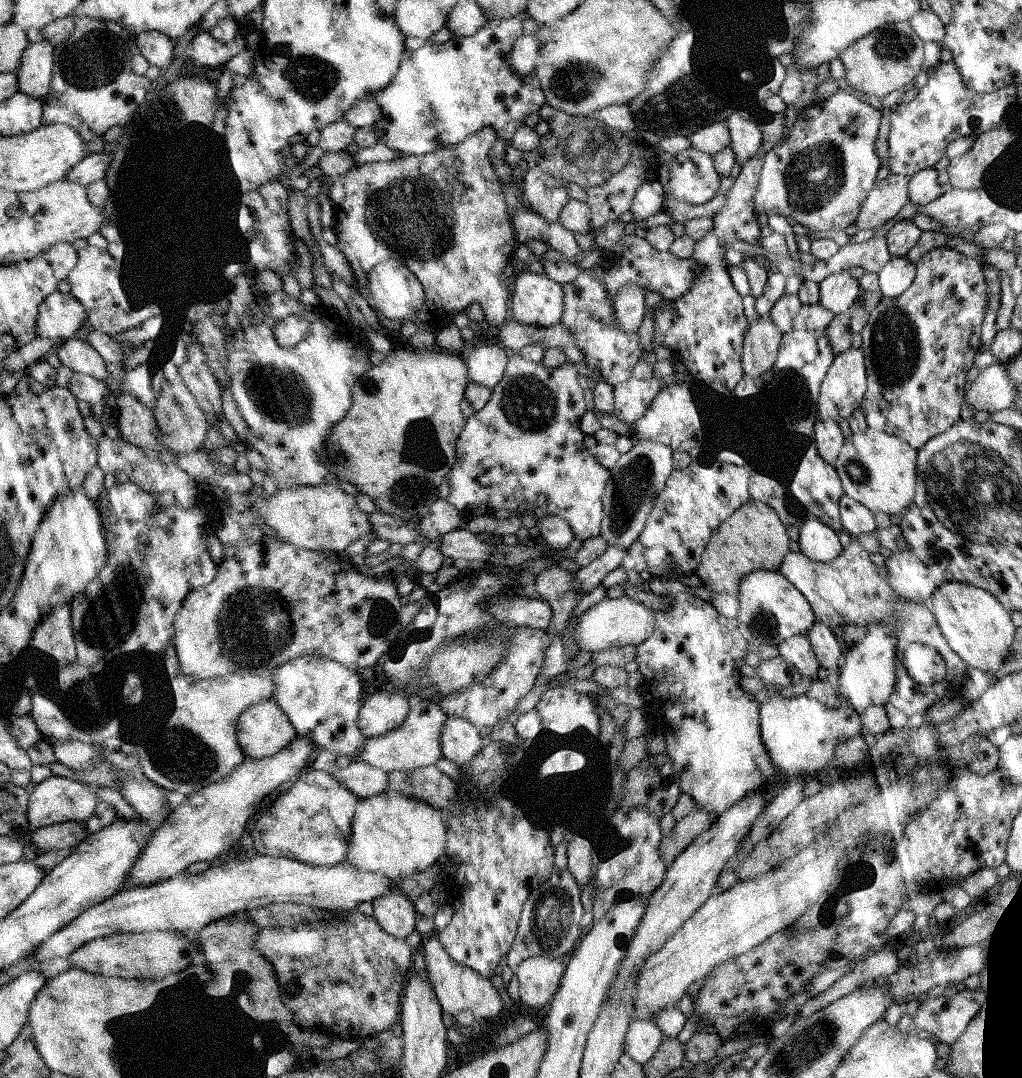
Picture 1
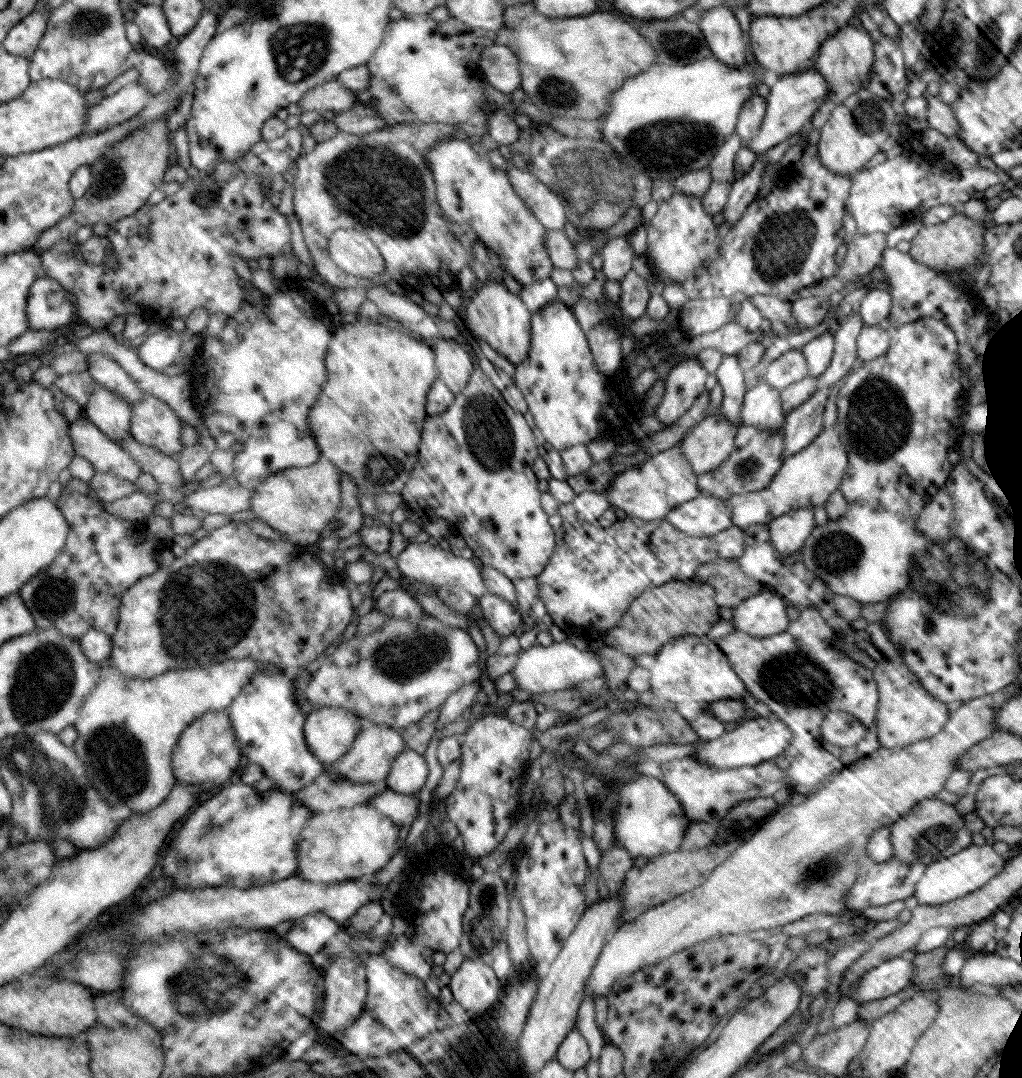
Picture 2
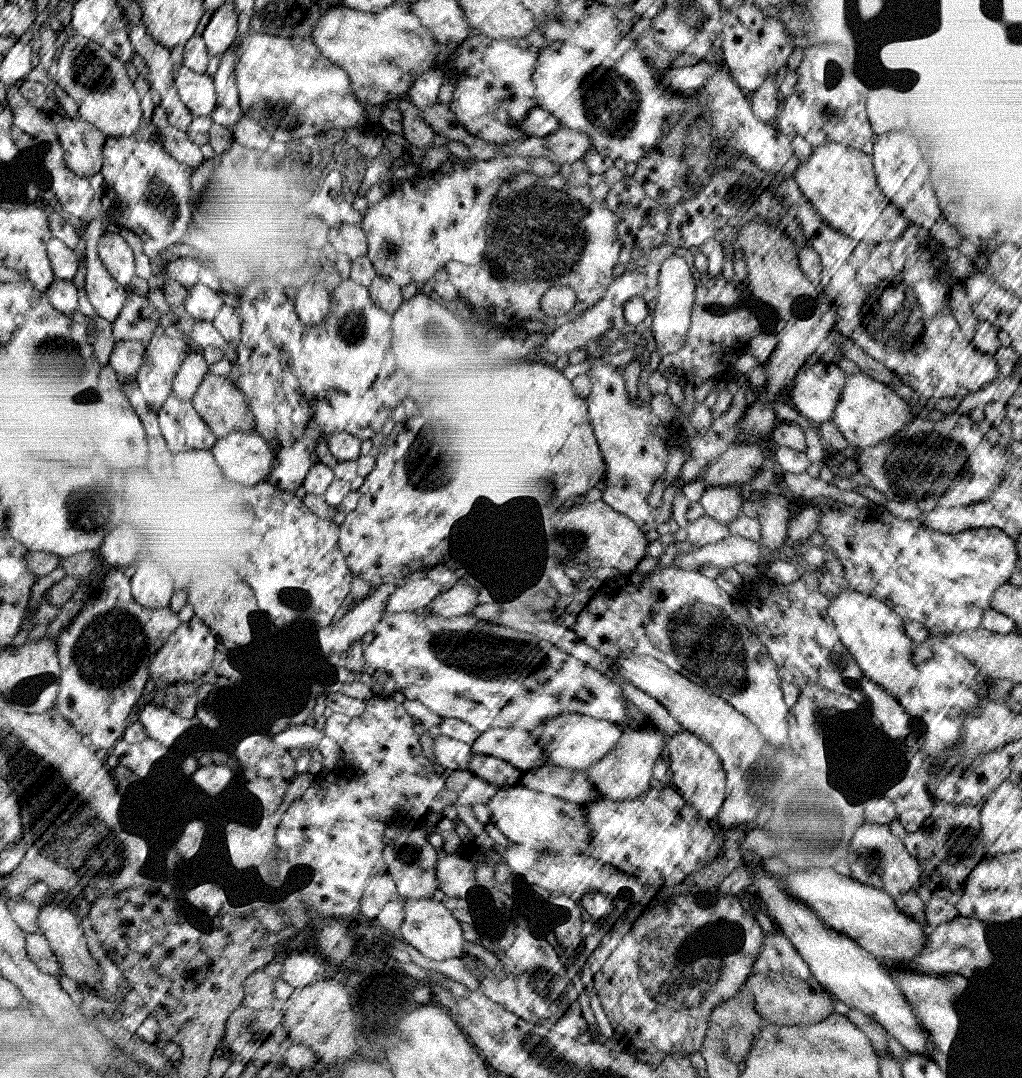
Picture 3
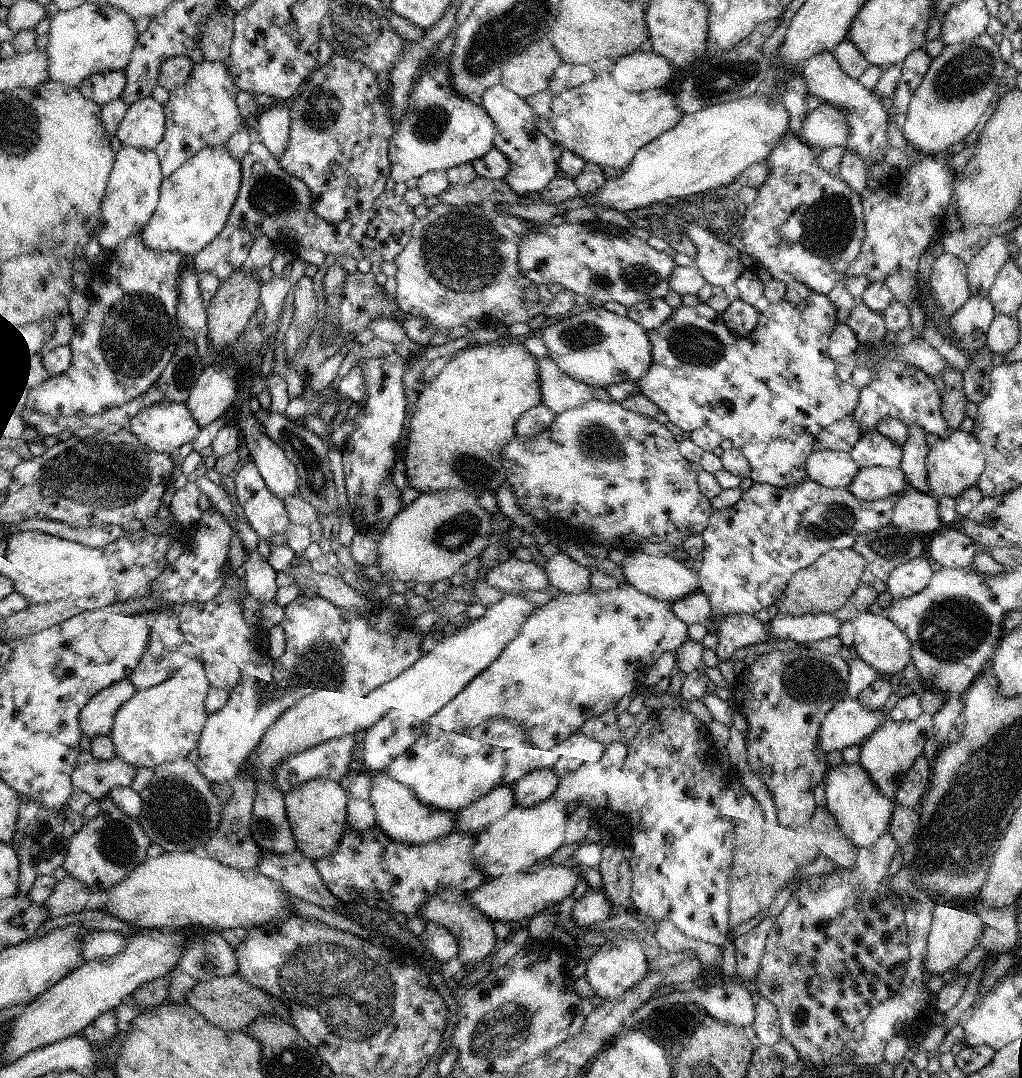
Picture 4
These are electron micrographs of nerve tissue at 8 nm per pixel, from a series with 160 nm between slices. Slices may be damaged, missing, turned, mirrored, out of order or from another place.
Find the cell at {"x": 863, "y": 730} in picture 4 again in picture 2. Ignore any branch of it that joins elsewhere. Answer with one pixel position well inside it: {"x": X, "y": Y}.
{"x": 759, "y": 740}

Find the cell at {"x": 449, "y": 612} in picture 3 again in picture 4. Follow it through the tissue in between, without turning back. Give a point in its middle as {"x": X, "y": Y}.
{"x": 572, "y": 579}

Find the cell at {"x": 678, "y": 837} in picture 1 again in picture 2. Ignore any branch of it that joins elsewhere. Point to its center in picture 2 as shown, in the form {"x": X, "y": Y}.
{"x": 612, "y": 867}

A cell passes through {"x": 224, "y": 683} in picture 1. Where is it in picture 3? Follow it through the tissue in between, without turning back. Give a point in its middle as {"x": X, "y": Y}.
{"x": 754, "y": 769}

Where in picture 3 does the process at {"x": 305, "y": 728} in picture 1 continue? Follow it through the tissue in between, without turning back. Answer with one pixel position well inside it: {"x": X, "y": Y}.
{"x": 626, "y": 774}

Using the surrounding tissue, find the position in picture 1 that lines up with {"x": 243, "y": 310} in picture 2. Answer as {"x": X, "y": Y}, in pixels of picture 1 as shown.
{"x": 277, "y": 335}

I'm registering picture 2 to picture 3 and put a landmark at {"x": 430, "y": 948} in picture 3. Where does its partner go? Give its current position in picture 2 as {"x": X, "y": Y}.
{"x": 475, "y": 1004}

